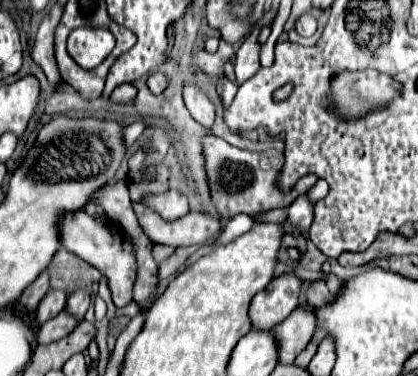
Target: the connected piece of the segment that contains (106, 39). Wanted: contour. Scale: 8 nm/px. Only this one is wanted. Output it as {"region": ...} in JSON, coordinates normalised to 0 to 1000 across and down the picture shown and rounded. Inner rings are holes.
{"region":[[[182,74],[163,96],[167,149],[191,178],[208,186],[242,170],[273,122],[275,101],[256,74]]]}

